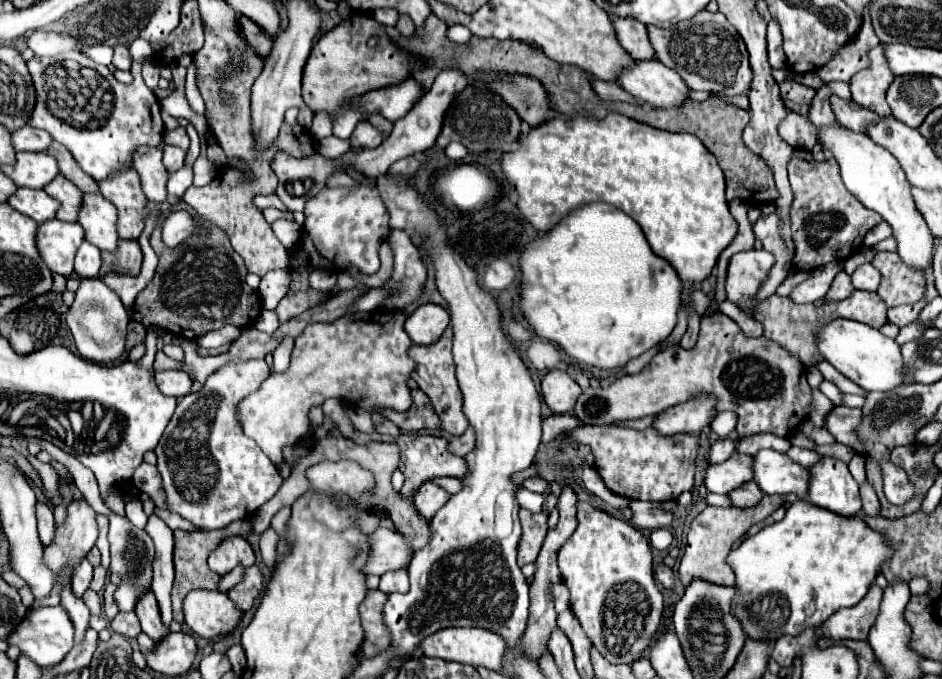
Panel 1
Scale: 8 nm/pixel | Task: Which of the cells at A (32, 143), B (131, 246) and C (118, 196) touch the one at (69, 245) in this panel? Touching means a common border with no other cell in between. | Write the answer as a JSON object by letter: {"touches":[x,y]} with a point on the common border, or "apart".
{"A":"apart","B":"apart","C":"apart"}

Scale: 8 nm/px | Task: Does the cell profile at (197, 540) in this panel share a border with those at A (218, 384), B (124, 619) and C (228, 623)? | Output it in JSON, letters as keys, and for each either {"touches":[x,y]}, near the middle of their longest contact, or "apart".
{"A":{"touches":[228,524]},"B":"apart","C":{"touches":[187,593]}}

